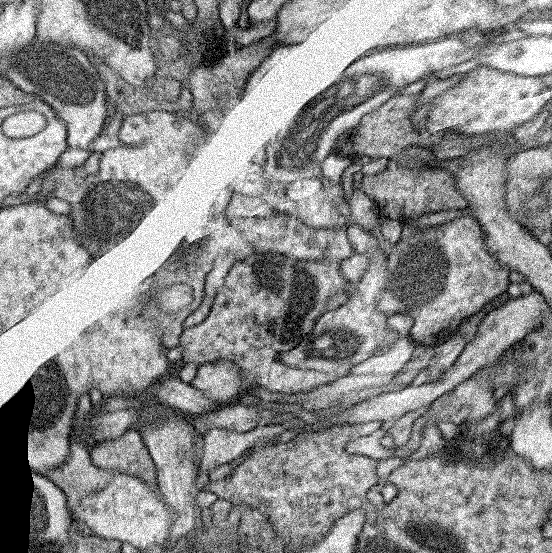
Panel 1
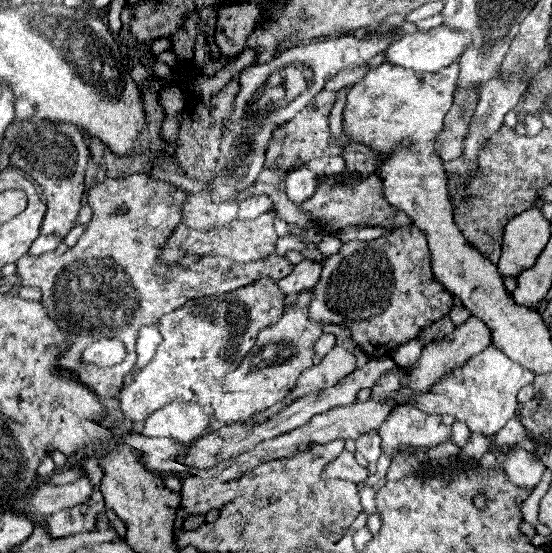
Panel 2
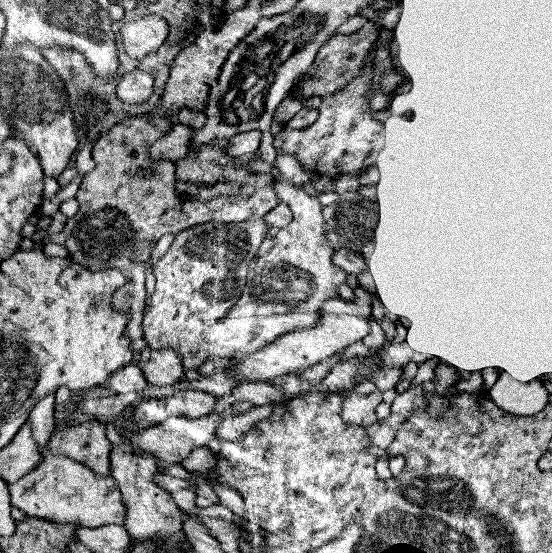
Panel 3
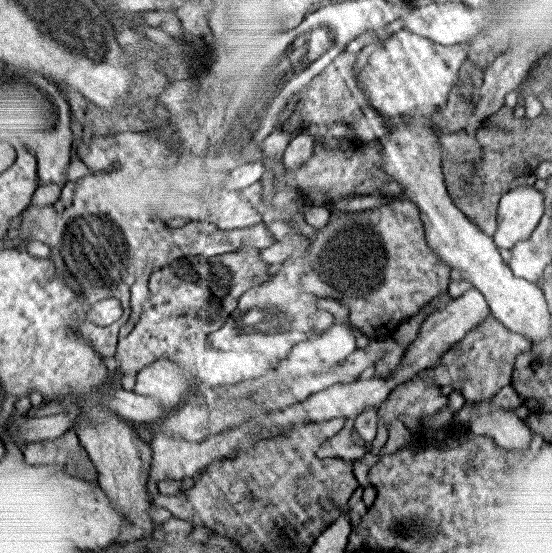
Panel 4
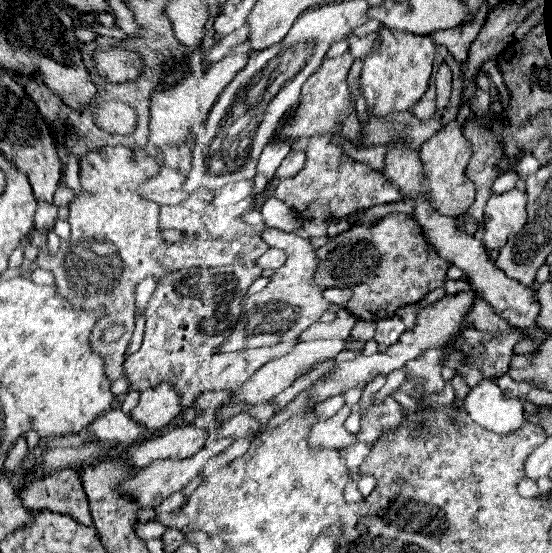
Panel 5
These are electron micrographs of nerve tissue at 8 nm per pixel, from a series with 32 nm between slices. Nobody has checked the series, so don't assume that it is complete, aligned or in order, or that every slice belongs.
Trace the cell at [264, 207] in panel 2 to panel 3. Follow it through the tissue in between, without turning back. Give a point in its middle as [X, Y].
[243, 144]

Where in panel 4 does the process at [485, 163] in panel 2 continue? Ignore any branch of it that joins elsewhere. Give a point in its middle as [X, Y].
[512, 147]

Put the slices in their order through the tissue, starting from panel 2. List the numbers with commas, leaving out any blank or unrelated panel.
2, 4, 1, 5, 3

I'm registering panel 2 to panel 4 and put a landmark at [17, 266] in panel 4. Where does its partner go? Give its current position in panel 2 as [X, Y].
[9, 308]

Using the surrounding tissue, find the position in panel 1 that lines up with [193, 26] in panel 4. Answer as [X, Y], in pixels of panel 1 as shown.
[207, 17]

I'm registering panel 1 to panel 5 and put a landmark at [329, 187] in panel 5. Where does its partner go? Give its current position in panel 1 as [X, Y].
[407, 189]

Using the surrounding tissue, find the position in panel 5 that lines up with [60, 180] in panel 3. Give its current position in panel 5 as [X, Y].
[53, 202]

